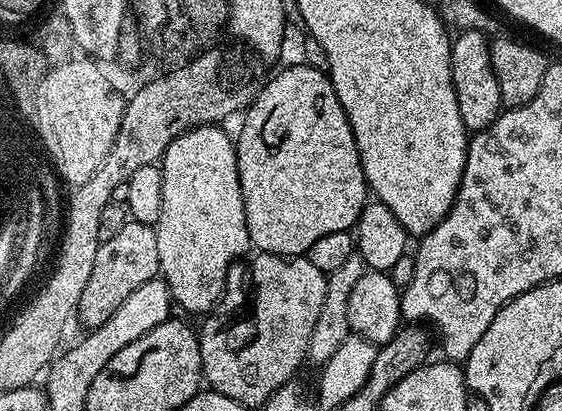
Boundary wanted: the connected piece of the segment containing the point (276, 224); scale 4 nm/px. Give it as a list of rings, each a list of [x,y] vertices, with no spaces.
[[[297,63],[259,87],[236,135],[250,243],[259,253],[287,258],[305,256],[312,242],[324,234],[350,232],[368,202],[352,126],[329,75],[321,68]]]

